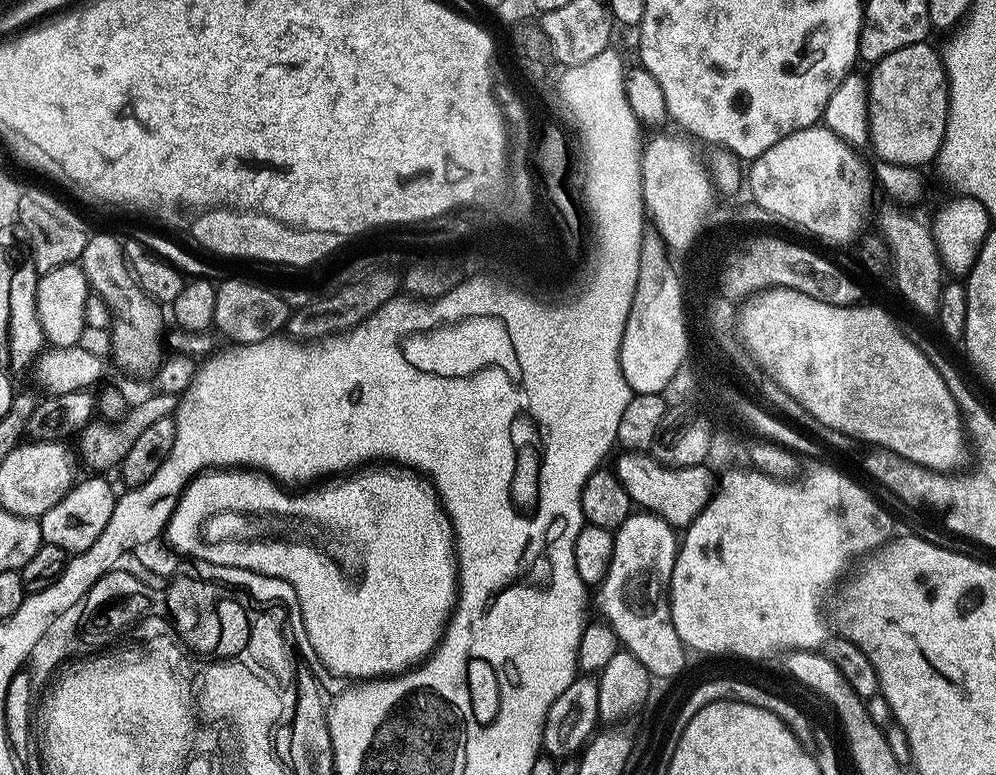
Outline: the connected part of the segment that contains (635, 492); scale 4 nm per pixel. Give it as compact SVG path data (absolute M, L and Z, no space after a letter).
M627 450L619 453L621 456L617 458L614 471L618 479L622 482L622 486L626 486L626 494L630 494L633 505L637 509L651 512L654 516L661 516L673 529L683 530L692 524L704 508L708 507L714 496L714 476L712 480L712 472L708 466L699 464L698 466L690 466L689 468L669 468L667 464L660 463L659 459L653 458L651 455L641 454L639 452L630 452Z

